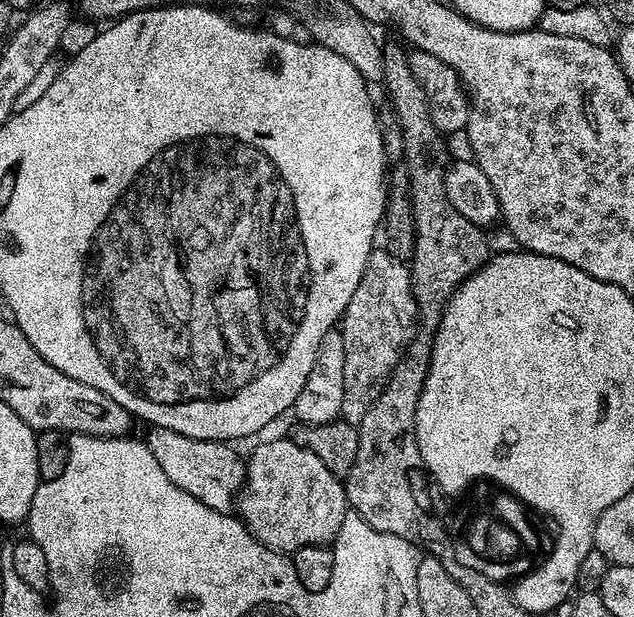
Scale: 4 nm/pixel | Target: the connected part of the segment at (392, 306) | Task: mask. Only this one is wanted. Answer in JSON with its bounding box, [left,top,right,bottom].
[339,247,414,422]

